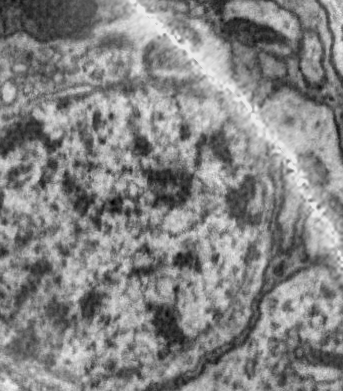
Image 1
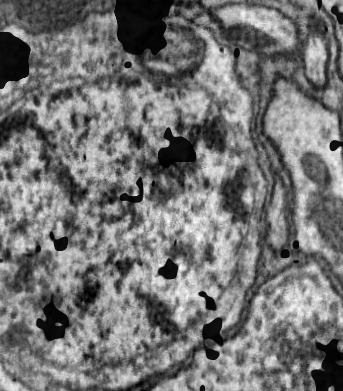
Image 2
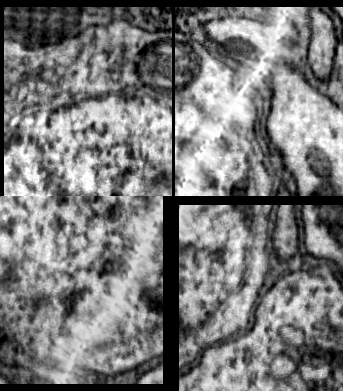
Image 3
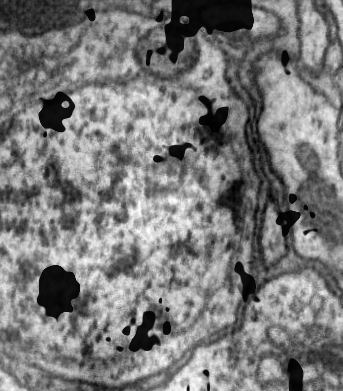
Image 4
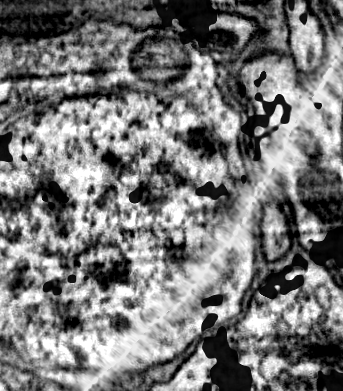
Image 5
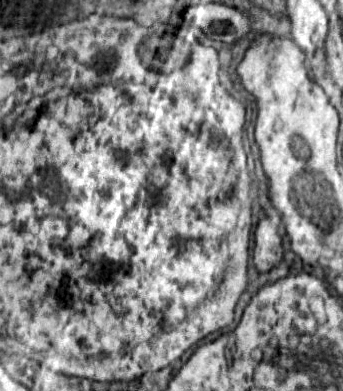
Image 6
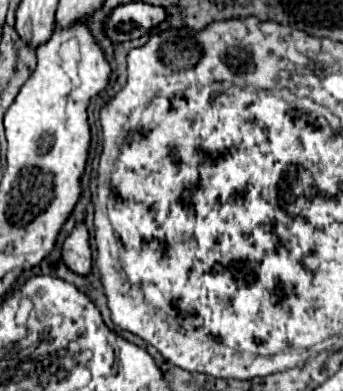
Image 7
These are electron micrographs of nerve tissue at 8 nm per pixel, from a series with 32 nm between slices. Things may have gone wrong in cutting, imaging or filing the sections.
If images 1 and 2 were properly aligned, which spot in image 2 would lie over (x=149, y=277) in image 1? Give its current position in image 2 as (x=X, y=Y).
(x=143, y=269)

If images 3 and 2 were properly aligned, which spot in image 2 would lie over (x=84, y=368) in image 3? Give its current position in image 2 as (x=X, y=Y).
(x=92, y=385)

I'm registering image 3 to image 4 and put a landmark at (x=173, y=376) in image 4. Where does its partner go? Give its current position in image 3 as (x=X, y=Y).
(x=184, y=377)

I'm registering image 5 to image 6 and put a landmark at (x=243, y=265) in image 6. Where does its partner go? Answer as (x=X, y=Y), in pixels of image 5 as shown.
(x=248, y=256)

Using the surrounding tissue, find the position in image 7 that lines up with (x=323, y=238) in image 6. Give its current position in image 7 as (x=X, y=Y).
(x=19, y=238)

